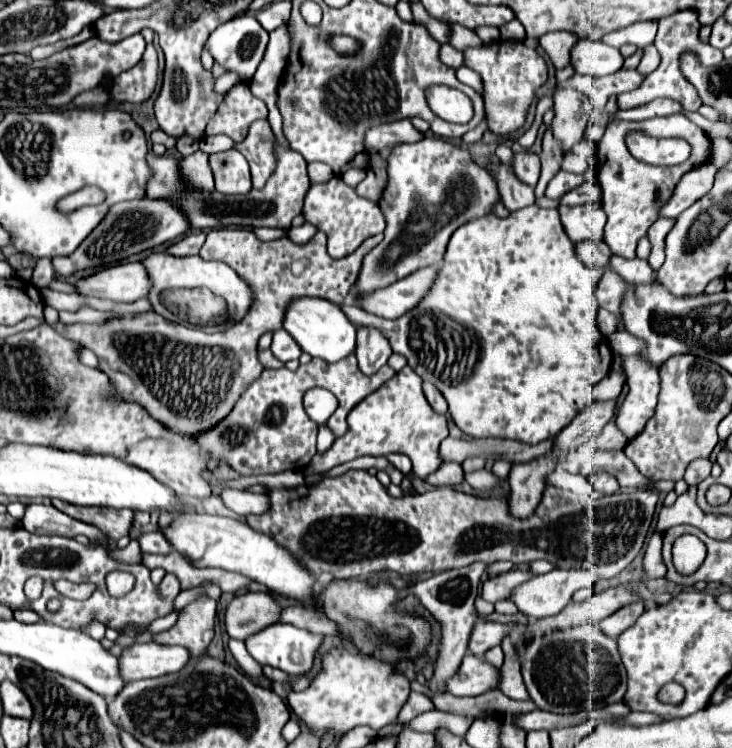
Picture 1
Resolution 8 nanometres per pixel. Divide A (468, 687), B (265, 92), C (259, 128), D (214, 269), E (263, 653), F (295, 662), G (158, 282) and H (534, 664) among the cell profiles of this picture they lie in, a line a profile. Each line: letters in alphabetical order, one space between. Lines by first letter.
A
B
C
D G
E F
H

